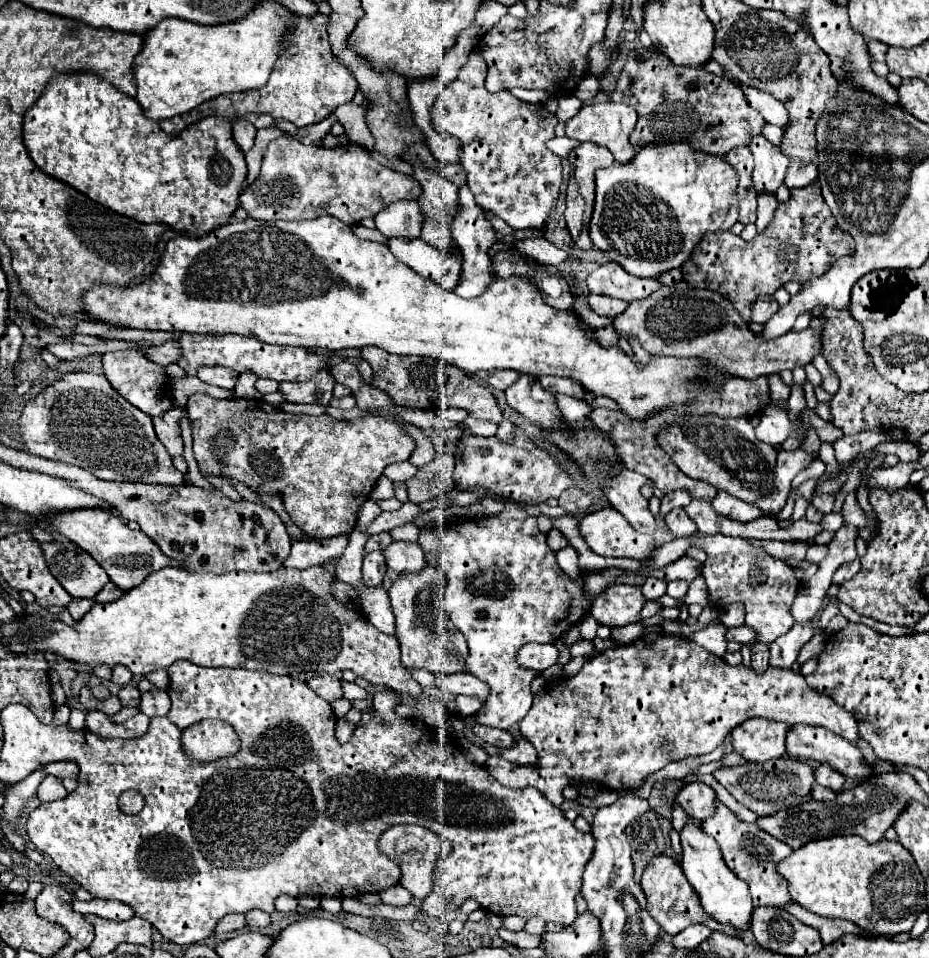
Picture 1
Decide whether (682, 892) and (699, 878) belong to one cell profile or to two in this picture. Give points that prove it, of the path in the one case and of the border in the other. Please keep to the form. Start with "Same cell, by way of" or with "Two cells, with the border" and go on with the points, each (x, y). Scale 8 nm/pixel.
Two cells, with the border (680, 864), (687, 881), (698, 895), (701, 907), (713, 919), (716, 919), (716, 922), (735, 927), (736, 932), (739, 933)

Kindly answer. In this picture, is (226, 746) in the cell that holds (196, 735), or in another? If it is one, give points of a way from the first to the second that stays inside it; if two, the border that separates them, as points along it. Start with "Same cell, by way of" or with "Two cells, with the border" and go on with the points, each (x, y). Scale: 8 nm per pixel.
Same cell, by way of (207, 744)

